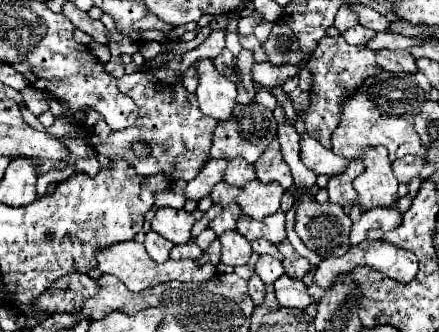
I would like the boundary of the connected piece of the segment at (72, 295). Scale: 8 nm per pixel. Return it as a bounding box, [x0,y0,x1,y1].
[34,274,98,314]

